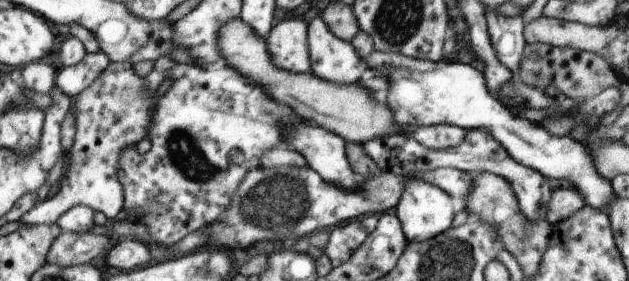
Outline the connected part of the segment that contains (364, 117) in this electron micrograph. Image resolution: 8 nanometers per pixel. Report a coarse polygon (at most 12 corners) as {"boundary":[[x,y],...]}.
{"boundary":[[239,16],[220,26],[221,64],[298,118],[348,142],[410,136],[384,96],[280,70]]}

